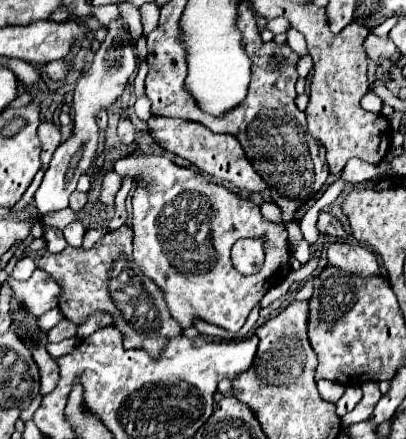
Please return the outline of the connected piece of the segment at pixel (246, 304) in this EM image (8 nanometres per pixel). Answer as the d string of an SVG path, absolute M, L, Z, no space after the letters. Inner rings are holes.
M131 154L131 156L119 158L119 160L115 162L113 170L117 170L119 174L129 174L129 176L133 176L133 178L137 180L137 188L135 188L135 192L133 192L133 212L131 212L131 228L133 228L133 232L135 232L135 240L133 240L133 260L135 260L137 266L145 272L145 276L149 276L153 282L157 282L159 288L165 292L165 300L167 300L169 312L171 312L171 316L173 316L183 328L189 328L197 318L201 318L201 320L205 320L205 322L209 322L209 324L215 324L215 326L221 326L221 328L225 328L225 330L229 330L229 332L237 332L237 330L245 324L249 312L261 302L261 298L265 296L265 292L267 292L273 284L279 284L281 280L285 280L285 276L289 274L291 264L289 264L287 246L285 246L285 242L288 241L288 232L281 224L273 224L273 222L265 220L265 218L261 216L259 206L257 206L255 202L251 202L251 200L247 200L247 198L243 198L243 196L239 196L239 194L235 194L235 192L229 192L229 190L223 188L223 186L211 184L211 182L207 182L201 174L191 172L189 168L181 168L181 166L173 164L171 160L167 160L167 158L163 158L163 156L135 156L135 154ZM250 237L264 238L265 264L263 264L263 268L261 268L259 272L255 272L255 274L251 274L251 276L243 276L243 274L239 274L239 272L235 270L235 266L231 264L229 252L231 252L231 246L233 246L239 238Z

